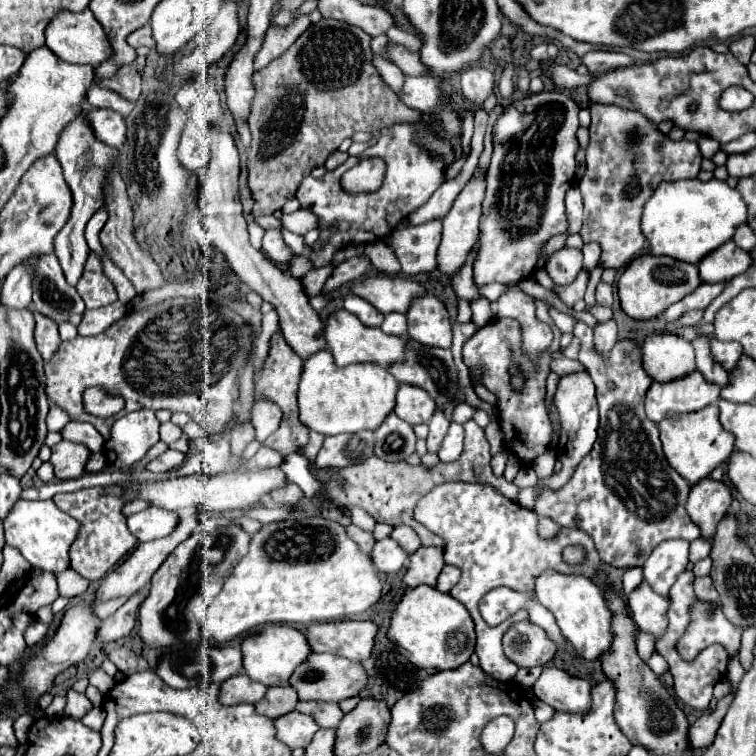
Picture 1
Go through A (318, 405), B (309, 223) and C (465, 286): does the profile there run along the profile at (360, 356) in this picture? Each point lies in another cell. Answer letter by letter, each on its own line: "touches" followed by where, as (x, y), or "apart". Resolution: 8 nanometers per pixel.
A: touches (352, 363)
B: apart
C: apart

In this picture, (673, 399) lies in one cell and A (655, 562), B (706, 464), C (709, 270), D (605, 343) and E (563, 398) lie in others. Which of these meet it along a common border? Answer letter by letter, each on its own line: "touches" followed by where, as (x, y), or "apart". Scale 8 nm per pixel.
A: apart
B: touches (686, 412)
C: apart
D: apart
E: apart

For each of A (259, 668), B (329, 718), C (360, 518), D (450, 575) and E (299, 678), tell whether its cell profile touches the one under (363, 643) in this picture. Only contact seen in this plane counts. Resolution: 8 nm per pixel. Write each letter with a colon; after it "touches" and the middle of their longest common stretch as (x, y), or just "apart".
A: touches (307, 640)
B: apart
C: apart
D: apart
E: touches (337, 654)

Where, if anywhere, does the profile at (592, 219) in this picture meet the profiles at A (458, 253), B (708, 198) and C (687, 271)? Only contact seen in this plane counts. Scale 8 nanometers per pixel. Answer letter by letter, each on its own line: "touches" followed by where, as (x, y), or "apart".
A: apart
B: touches (651, 196)
C: touches (631, 260)

